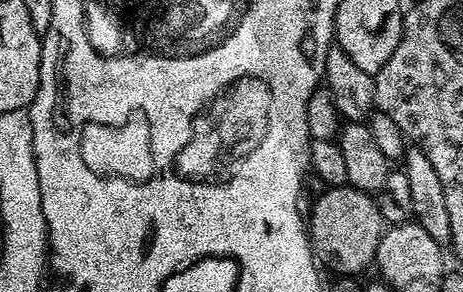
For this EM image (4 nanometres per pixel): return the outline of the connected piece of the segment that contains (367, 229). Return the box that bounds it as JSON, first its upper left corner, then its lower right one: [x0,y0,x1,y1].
[308,186,384,276]

